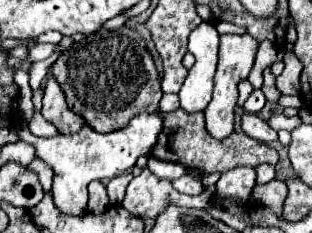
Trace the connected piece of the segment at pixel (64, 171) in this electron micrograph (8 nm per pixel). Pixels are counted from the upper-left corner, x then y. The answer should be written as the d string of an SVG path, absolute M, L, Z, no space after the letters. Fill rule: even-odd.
M140 113L126 127L104 135L94 131L90 125L84 125L74 135L56 135L56 137L40 139L30 133L25 121L20 124L17 132L20 139L34 145L36 153L54 169L54 185L52 185L54 205L62 213L82 215L86 211L88 183L112 179L134 167L140 155L148 157L162 127L164 127L164 121L160 113Z

